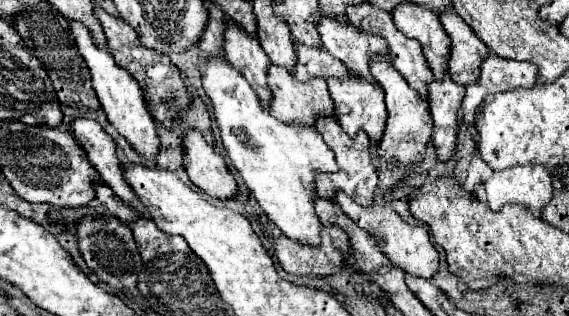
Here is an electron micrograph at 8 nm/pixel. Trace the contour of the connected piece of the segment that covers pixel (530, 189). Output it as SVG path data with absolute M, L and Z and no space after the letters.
M516 166L504 172L492 172L484 182L488 206L500 212L506 204L526 206L530 212L540 214L552 200L552 178L540 166Z

